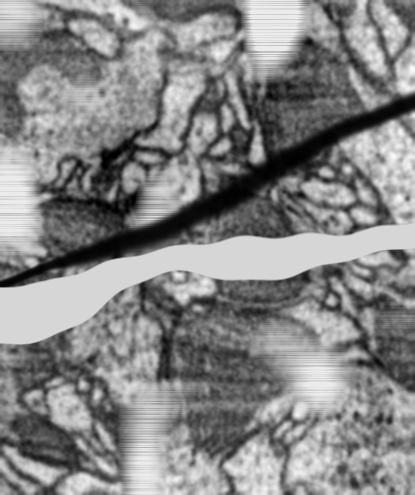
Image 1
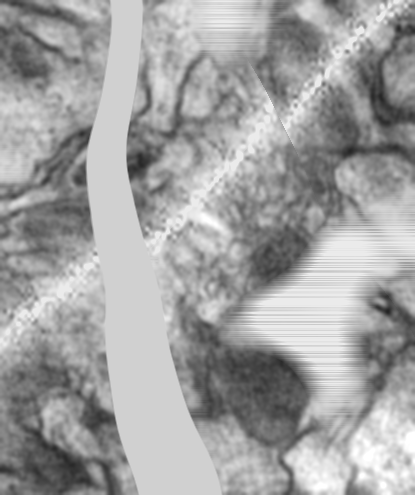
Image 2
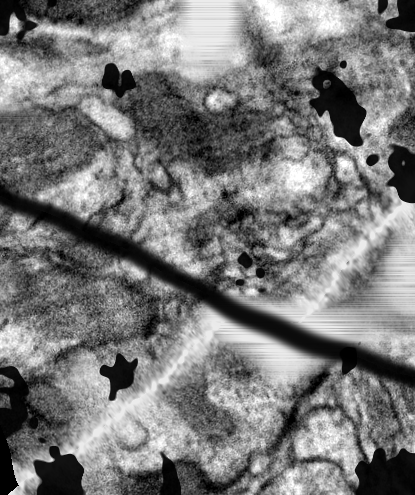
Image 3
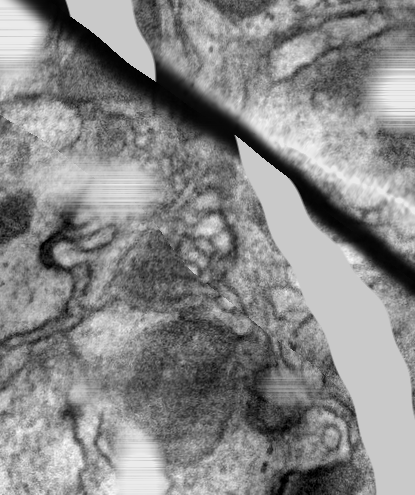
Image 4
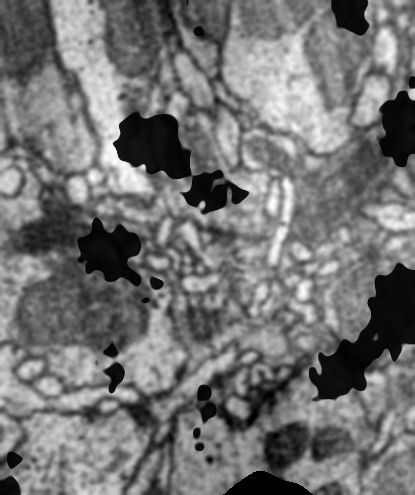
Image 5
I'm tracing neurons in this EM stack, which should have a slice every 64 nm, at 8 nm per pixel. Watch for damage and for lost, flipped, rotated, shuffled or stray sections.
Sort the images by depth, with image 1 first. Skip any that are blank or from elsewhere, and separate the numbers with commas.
1, 2, 4, 5, 3

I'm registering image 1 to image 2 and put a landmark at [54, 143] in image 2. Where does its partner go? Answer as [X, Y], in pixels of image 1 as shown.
[104, 156]

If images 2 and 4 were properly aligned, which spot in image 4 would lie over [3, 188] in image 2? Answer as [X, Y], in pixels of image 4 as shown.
[372, 211]

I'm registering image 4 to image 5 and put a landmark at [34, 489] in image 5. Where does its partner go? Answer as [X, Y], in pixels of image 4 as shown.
[3, 484]

